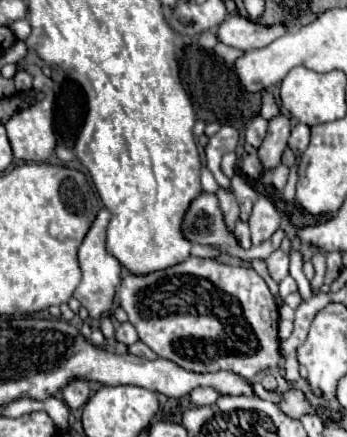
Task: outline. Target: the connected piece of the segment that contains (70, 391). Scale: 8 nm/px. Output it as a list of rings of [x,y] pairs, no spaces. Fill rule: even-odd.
[[[75,378],[71,380],[65,388],[63,388],[63,400],[69,408],[81,408],[89,398],[89,382],[83,378]]]

